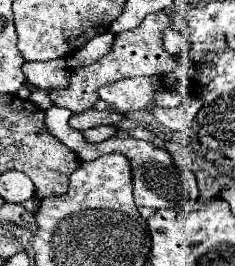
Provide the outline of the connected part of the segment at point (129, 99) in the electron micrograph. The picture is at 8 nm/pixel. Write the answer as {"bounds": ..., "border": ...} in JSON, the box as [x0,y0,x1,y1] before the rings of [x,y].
{"bounds":[98,78,154,114],"border":[[[128,78],[128,80],[116,80],[98,90],[100,98],[112,104],[118,112],[128,114],[136,110],[144,110],[154,96],[154,84],[152,78]]]}

